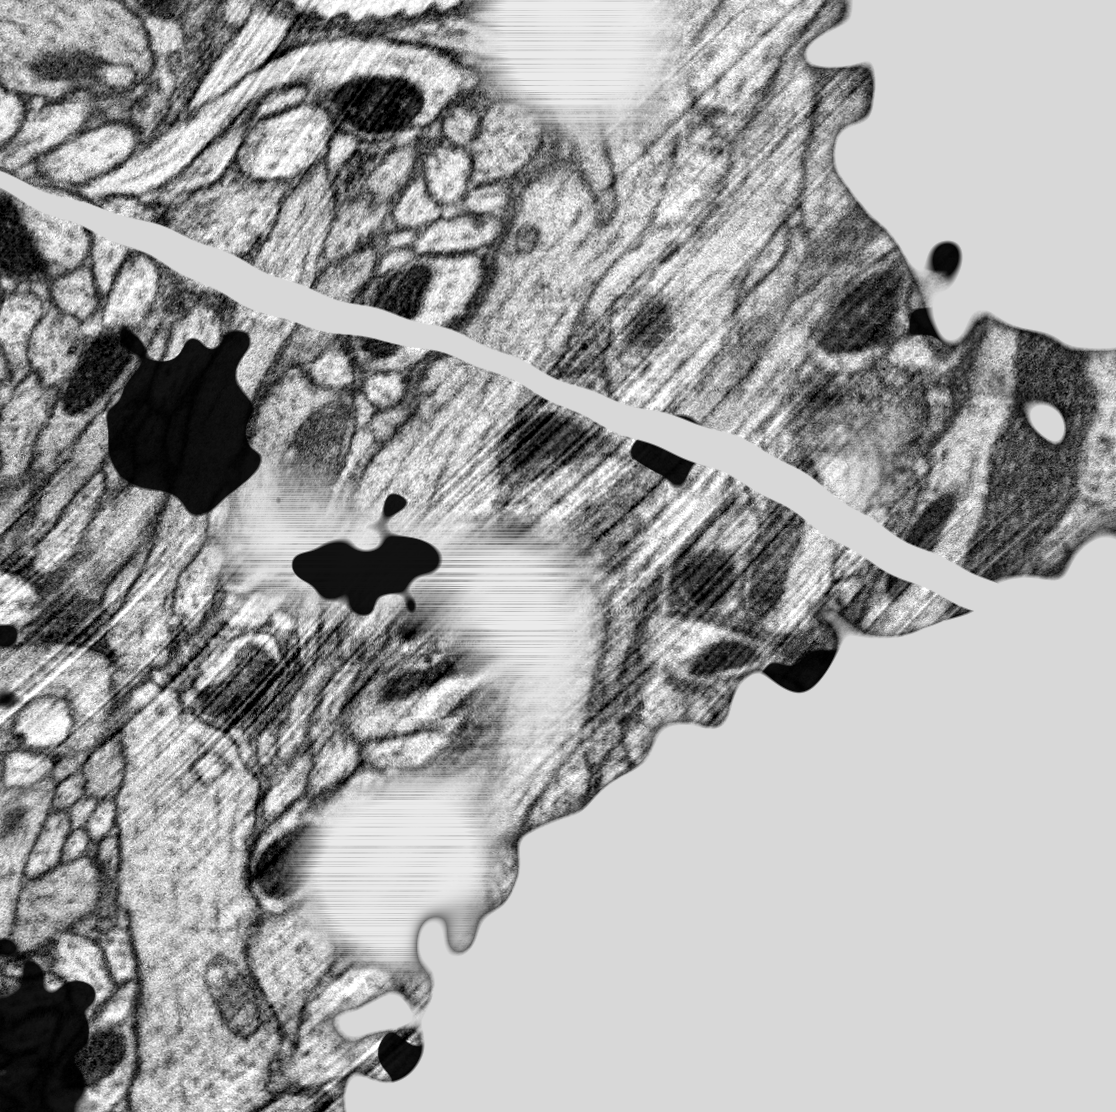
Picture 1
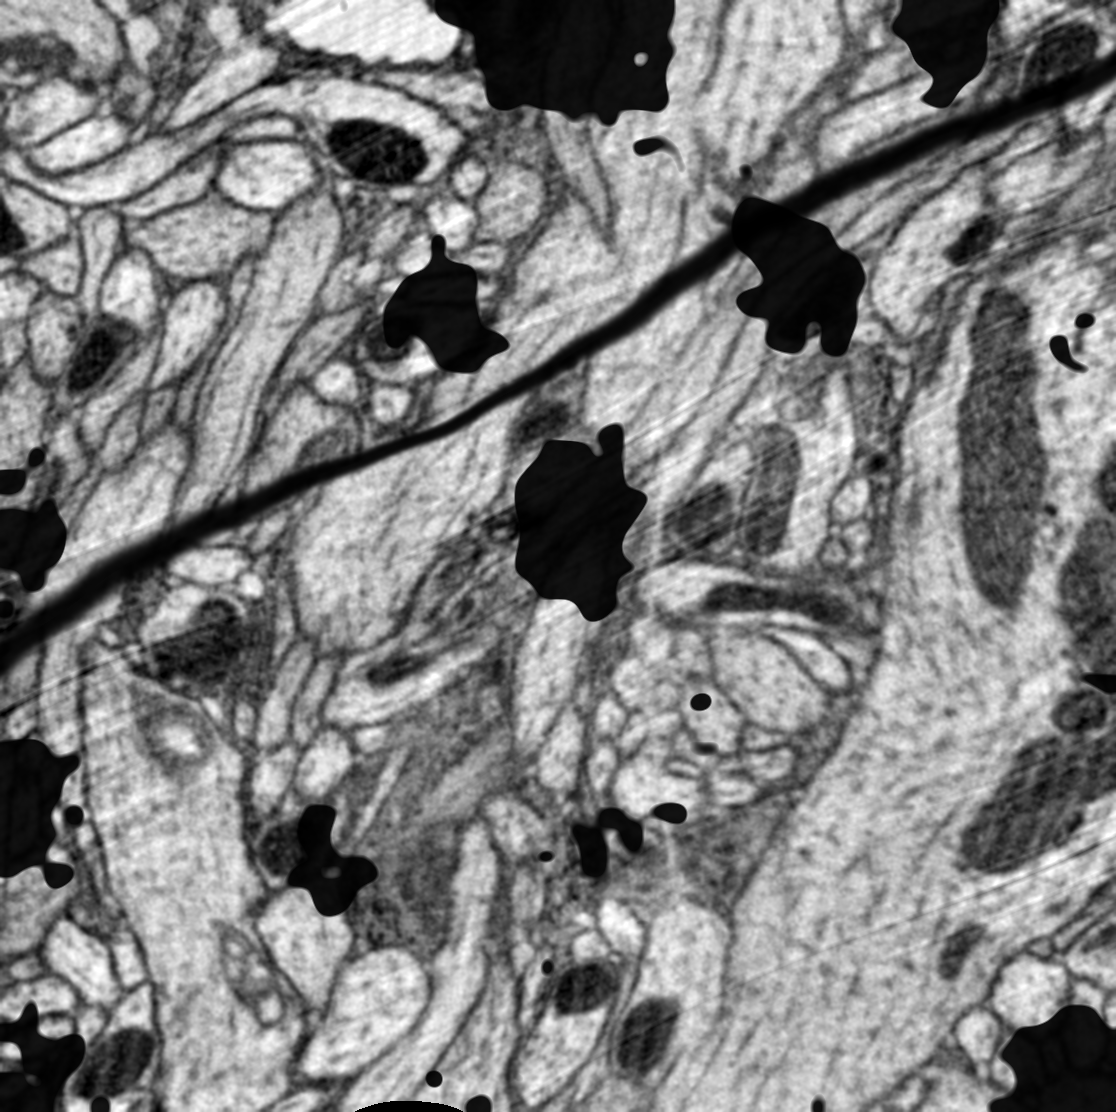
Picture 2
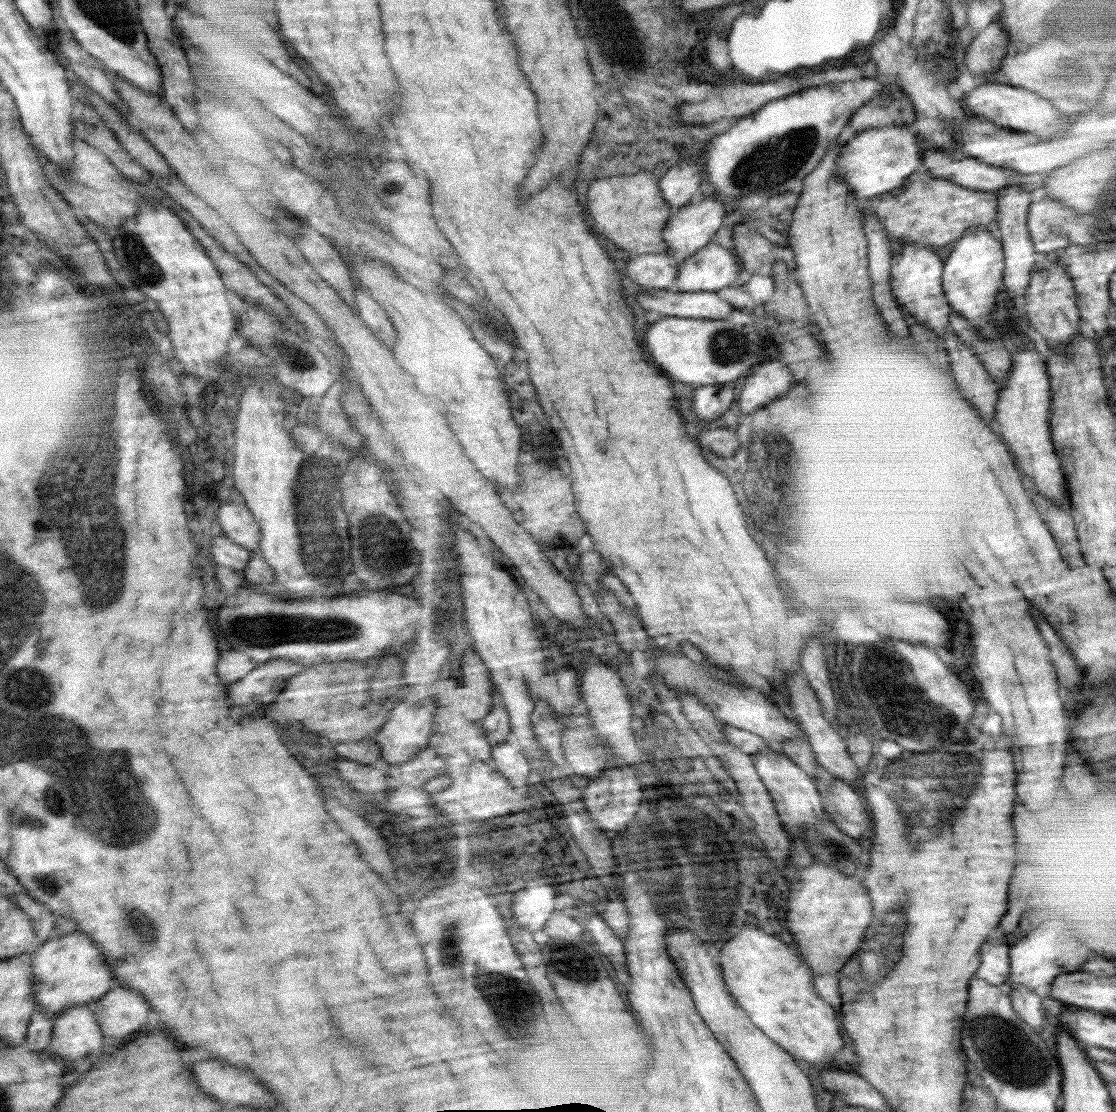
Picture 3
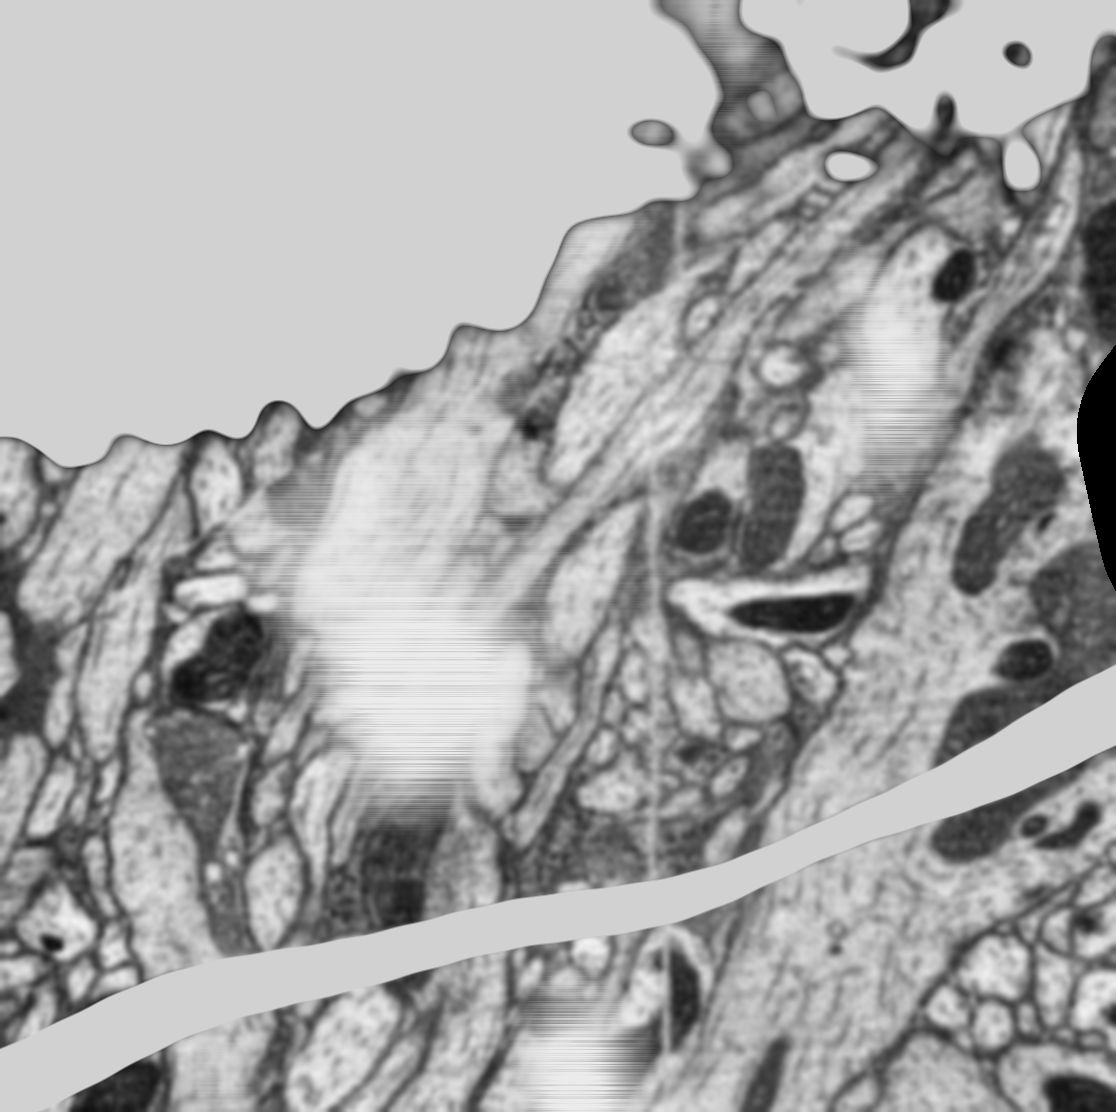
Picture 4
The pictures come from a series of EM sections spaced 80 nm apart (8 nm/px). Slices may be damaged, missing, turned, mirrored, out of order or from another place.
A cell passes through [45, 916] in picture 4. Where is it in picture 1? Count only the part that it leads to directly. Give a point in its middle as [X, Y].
[79, 962]

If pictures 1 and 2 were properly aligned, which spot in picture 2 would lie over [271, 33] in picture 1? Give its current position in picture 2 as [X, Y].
[266, 57]

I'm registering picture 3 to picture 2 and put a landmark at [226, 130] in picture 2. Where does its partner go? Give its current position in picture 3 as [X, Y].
[905, 115]

